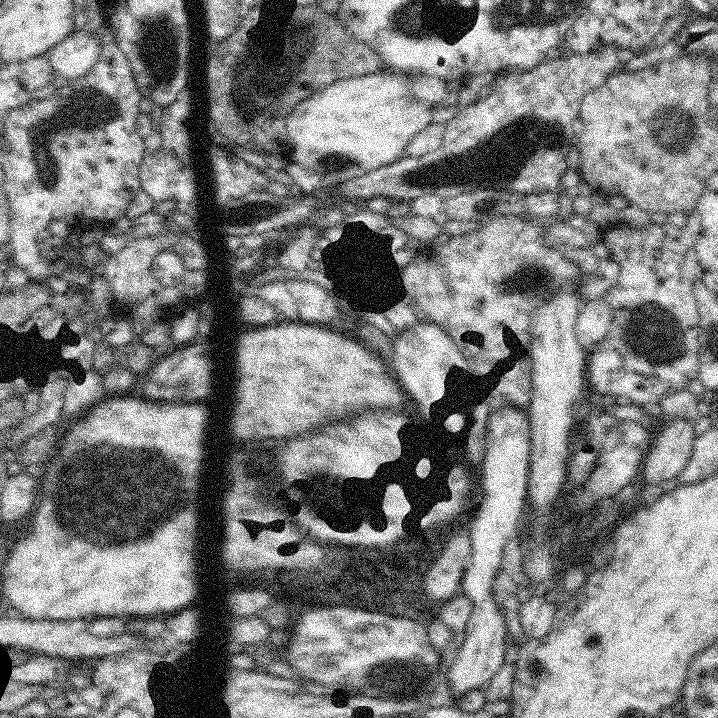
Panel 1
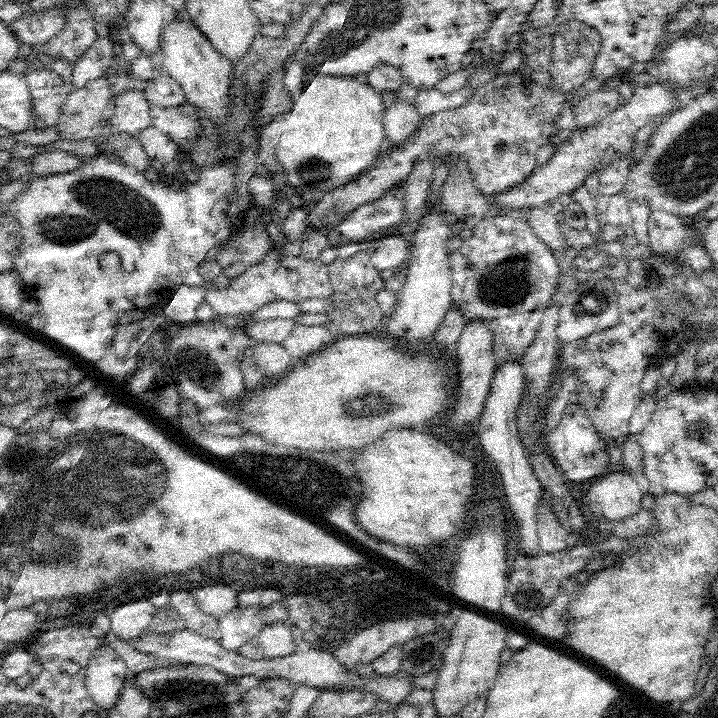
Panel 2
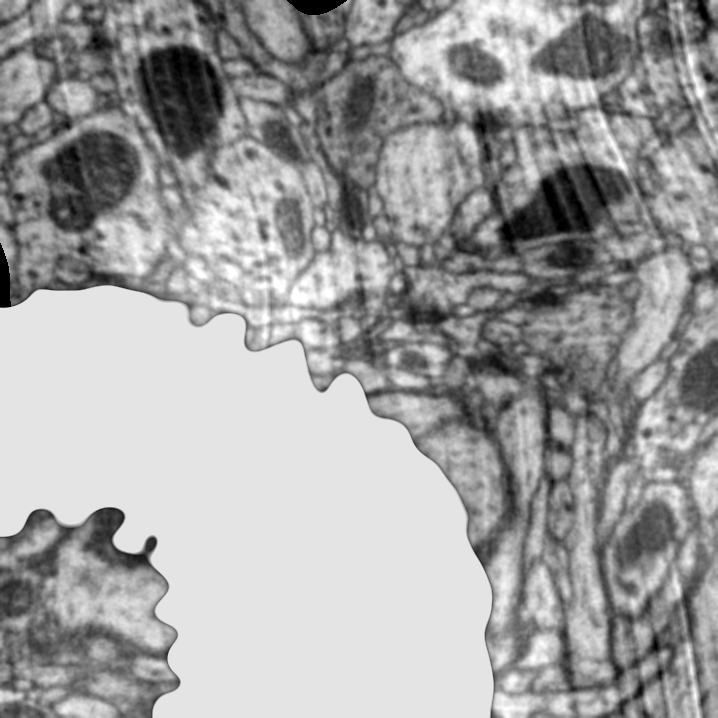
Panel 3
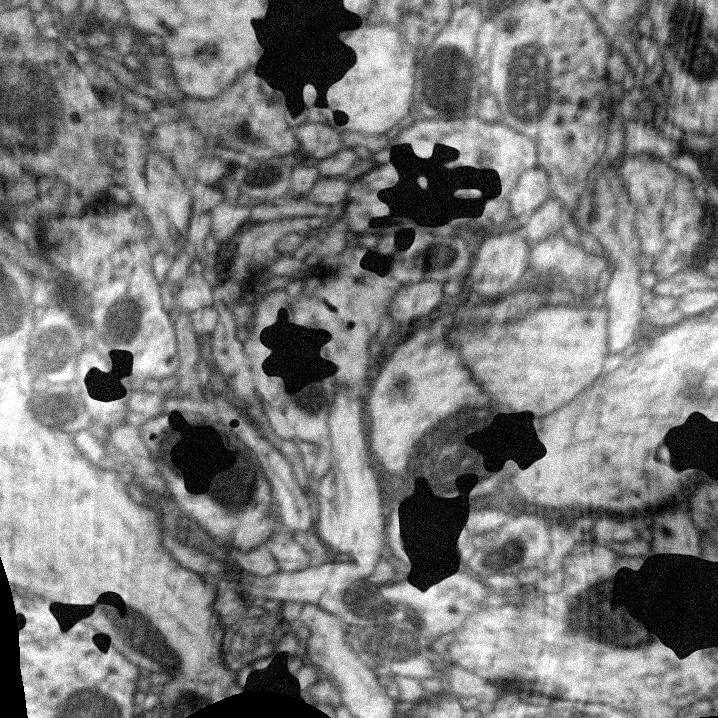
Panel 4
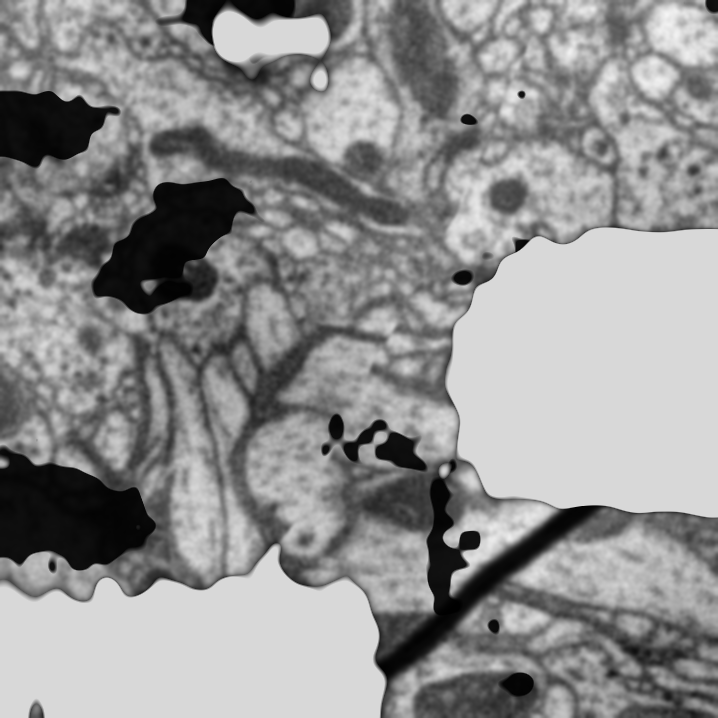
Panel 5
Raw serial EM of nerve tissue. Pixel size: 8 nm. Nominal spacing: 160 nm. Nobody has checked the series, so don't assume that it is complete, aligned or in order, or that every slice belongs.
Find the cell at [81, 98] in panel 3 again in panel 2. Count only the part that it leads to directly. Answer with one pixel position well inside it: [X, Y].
[8, 96]

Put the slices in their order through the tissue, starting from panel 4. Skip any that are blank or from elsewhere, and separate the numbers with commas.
4, 3, 1, 5, 2

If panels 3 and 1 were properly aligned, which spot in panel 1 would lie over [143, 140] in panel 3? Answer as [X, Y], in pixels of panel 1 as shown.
[120, 89]

